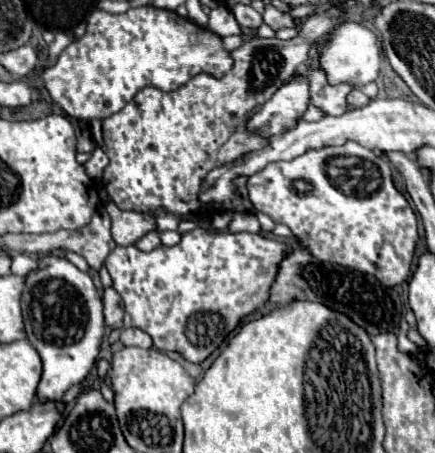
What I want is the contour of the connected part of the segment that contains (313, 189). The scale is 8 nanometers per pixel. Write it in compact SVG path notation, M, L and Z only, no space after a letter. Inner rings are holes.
M354 141L330 149L312 149L302 157L296 157L292 161L276 161L274 165L268 165L266 169L254 173L254 177L250 177L250 181L246 183L246 189L254 209L270 215L274 223L288 225L294 237L312 257L374 275L386 287L396 287L408 279L418 245L416 213L406 201L406 197L394 187L390 163L378 157L374 151ZM264 177L266 187L260 187ZM298 181L304 181L308 187L296 187Z

